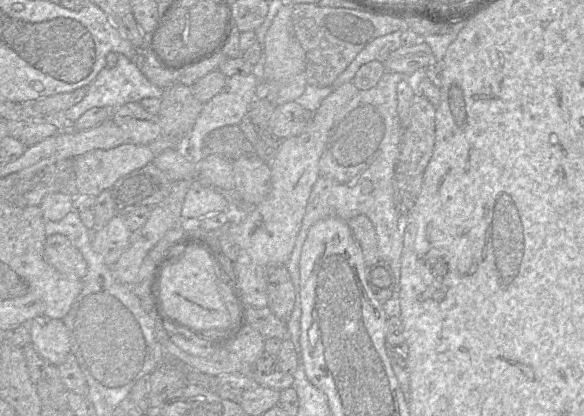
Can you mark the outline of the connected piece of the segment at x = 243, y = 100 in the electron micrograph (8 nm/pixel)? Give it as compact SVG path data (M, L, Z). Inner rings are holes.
M233 75L227 78L224 87L214 97L204 103L201 112L195 120L189 132L187 160L195 165L199 165L202 158L202 147L205 137L214 129L227 126L238 125L242 118L248 114L251 103L255 99L258 79L253 75Z

